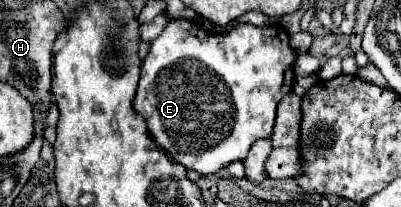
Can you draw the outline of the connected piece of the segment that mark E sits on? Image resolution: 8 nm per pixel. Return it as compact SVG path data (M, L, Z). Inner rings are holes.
M171 19L161 35L149 43L133 109L145 117L155 145L173 161L201 175L211 175L229 163L245 161L257 139L271 137L277 103L293 89L295 59L297 55L289 45L289 35L279 25L255 27L251 23L241 23L229 33L207 33L195 21Z

